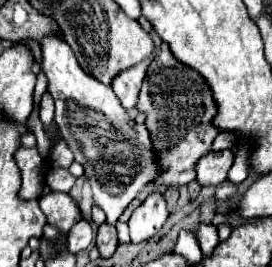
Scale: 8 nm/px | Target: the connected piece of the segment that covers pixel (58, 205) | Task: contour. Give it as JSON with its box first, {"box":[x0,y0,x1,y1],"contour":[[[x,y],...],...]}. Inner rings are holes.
{"box":[40,191,82,233],"contour":[[[50,191],[40,199],[40,209],[44,211],[48,223],[64,233],[68,233],[82,219],[80,209],[76,207],[74,199],[68,193]]]}

